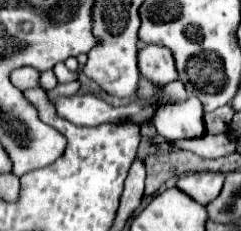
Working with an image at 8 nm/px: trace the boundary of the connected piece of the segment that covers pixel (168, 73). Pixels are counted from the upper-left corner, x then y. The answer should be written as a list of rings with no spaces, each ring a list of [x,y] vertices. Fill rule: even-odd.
[[[143,44],[137,56],[139,56],[139,72],[151,82],[163,86],[177,80],[175,58],[169,48],[157,44]]]

